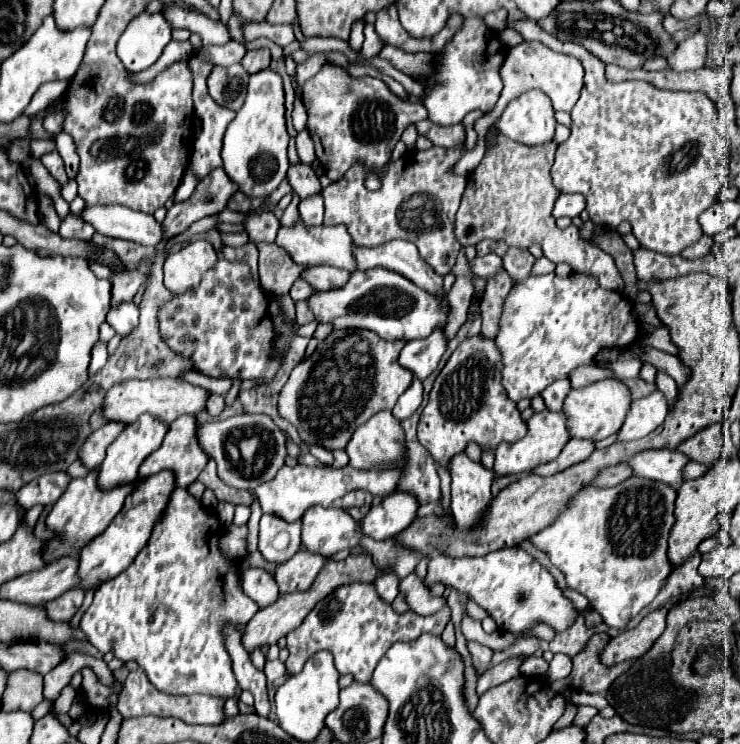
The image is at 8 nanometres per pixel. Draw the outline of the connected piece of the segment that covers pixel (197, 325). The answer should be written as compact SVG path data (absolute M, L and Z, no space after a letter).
M221 258L217 264L213 264L201 278L201 282L183 292L173 296L169 302L161 304L159 314L157 314L157 324L159 324L159 334L163 342L181 358L193 360L193 368L205 376L211 378L239 378L239 380L257 380L257 386L269 384L279 366L281 360L287 352L287 348L277 350L275 342L282 335L288 334L293 329L292 324L287 324L283 320L283 314L271 296L253 280L253 274L247 264L243 262L229 262Z

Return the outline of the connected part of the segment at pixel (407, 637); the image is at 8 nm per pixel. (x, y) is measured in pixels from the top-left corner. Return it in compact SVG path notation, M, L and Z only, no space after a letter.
M347 584L343 588L337 588L331 596L323 598L313 608L313 612L303 620L303 624L285 636L287 650L289 650L285 668L287 668L287 674L293 676L303 670L303 664L315 652L329 650L335 656L339 674L351 674L355 682L369 684L379 658L395 642L413 642L425 632L441 636L449 620L451 620L449 606L443 606L437 614L431 614L425 618L417 616L411 610L407 610L405 614L397 614L391 608L391 604L379 598L373 584Z

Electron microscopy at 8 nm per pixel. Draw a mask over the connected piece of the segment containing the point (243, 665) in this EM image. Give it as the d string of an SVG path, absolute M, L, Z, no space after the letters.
M233 626L225 628L223 640L225 640L225 646L229 650L229 656L231 656L231 662L233 662L233 672L235 672L235 678L239 682L239 688L249 690L255 698L257 714L263 716L263 718L269 718L271 702L269 702L269 696L267 696L265 674L251 664L249 654L241 644L241 634L235 632Z

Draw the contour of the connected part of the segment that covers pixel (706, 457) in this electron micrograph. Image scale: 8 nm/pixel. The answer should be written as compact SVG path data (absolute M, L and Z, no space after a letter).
M713 426L699 430L691 438L683 440L677 450L685 454L689 460L695 460L699 464L713 464L715 458L721 456L721 432L713 432Z

